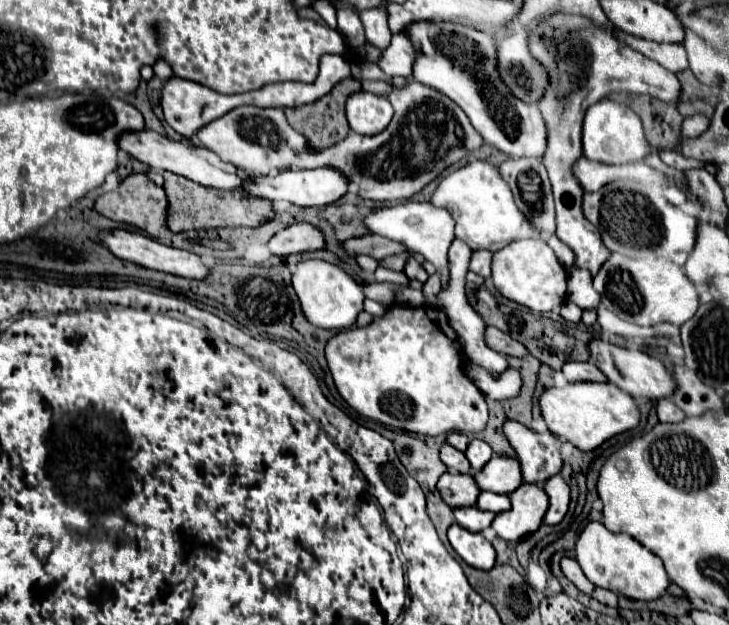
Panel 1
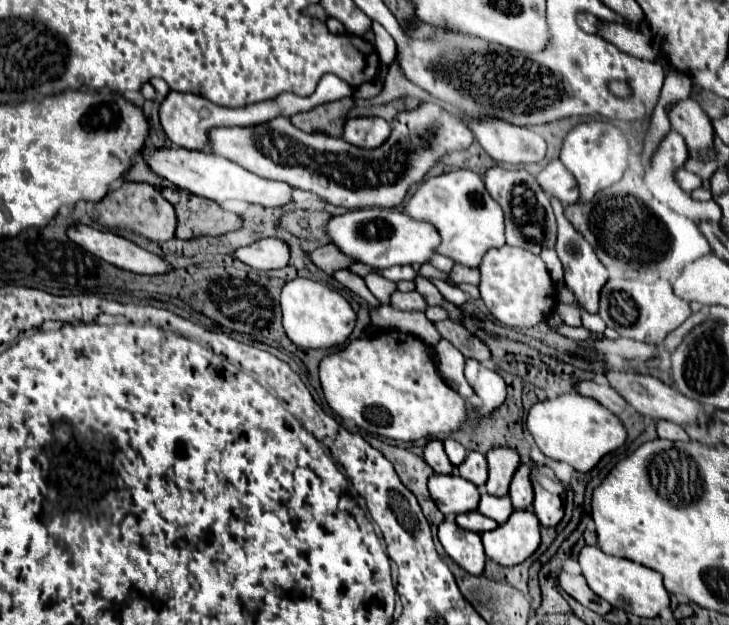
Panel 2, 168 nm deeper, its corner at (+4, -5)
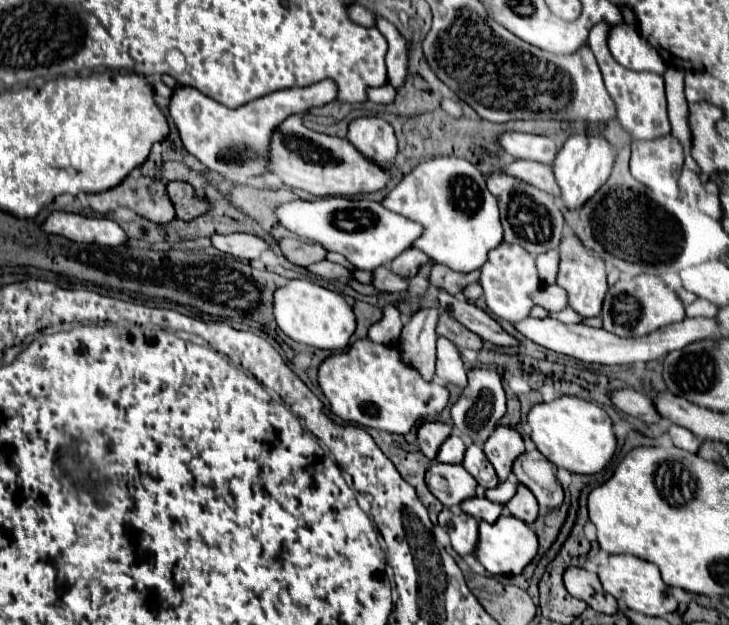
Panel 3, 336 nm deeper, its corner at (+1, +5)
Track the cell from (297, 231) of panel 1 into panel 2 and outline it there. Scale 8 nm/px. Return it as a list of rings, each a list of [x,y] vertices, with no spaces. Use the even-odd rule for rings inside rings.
[[[264,238],[248,246],[236,248],[232,256],[256,270],[276,270],[276,268],[288,266],[290,250],[278,238]]]

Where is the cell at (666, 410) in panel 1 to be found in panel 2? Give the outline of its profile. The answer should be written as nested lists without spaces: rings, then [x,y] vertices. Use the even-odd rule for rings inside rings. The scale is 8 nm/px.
[[[658,420],[658,424],[656,424],[656,428],[658,428],[658,436],[660,438],[664,438],[664,440],[670,440],[670,442],[688,442],[690,438],[688,438],[688,434],[682,430],[682,428],[678,428],[676,424],[670,424],[670,422],[666,422],[666,420]]]

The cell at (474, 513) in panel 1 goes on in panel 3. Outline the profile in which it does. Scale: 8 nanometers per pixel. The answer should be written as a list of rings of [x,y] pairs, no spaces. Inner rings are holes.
[[[473,496],[473,498],[465,500],[461,504],[461,510],[465,514],[469,514],[469,516],[473,516],[477,520],[485,520],[489,524],[493,524],[501,516],[501,512],[503,512],[503,508],[499,504],[489,502],[485,496]]]

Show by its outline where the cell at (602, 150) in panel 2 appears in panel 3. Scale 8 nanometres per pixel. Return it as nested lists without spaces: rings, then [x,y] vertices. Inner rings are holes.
[[[573,134],[569,142],[563,144],[563,148],[557,152],[557,158],[553,162],[557,184],[561,186],[561,200],[565,208],[581,208],[609,178],[609,172],[613,170],[615,162],[615,148],[609,140],[597,134]]]

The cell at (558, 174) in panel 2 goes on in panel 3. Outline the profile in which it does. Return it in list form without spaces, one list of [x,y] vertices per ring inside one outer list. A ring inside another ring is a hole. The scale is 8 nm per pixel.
[[[515,160],[509,166],[505,166],[503,172],[511,174],[527,184],[533,184],[553,196],[561,196],[561,190],[557,190],[557,180],[555,180],[551,164],[541,164],[541,162],[533,162],[533,160]]]

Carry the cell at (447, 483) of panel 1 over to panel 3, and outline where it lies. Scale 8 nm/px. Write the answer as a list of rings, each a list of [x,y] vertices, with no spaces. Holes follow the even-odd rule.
[[[433,464],[427,470],[425,482],[447,508],[477,494],[477,480],[461,464]]]

